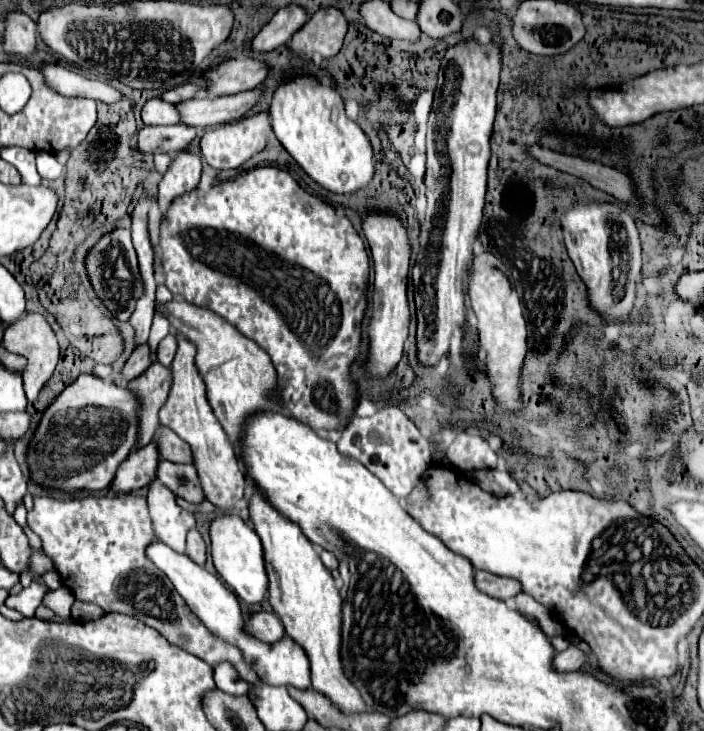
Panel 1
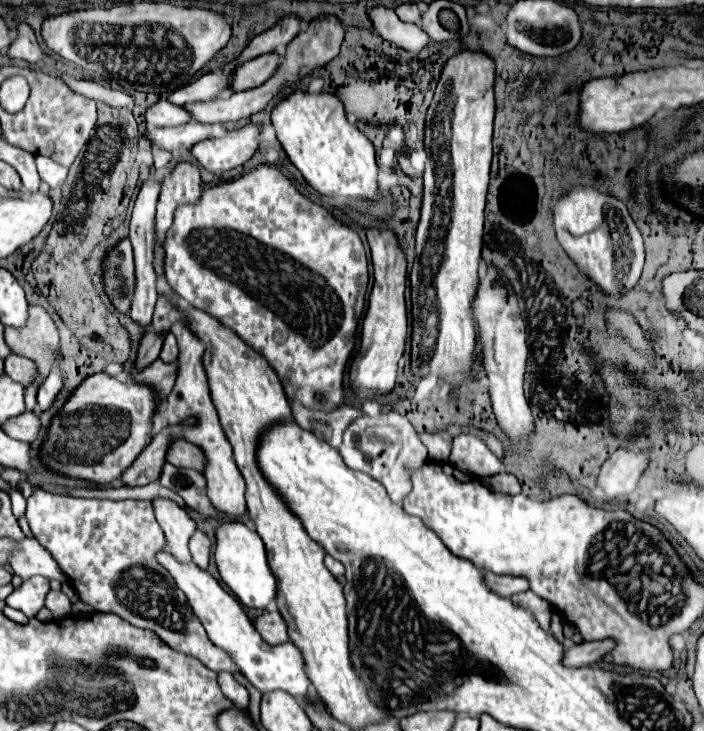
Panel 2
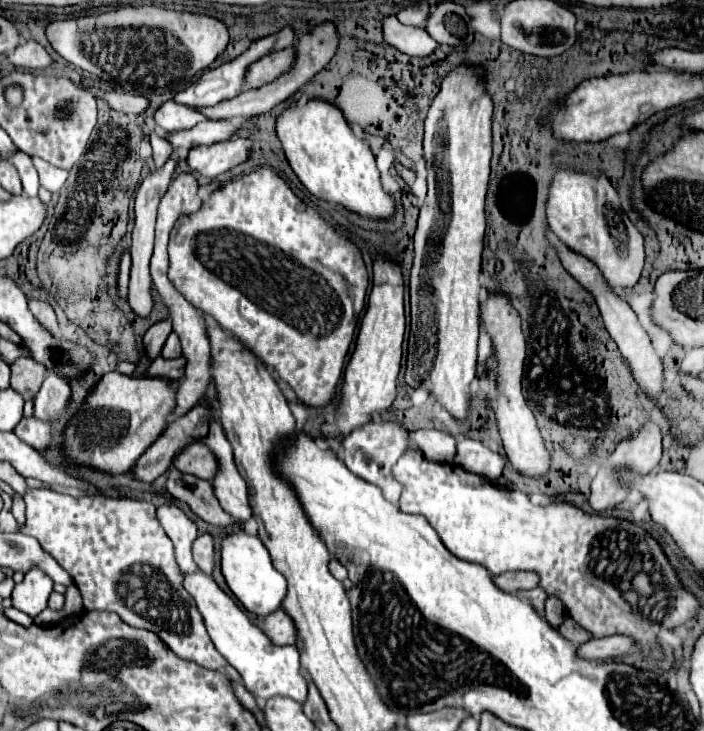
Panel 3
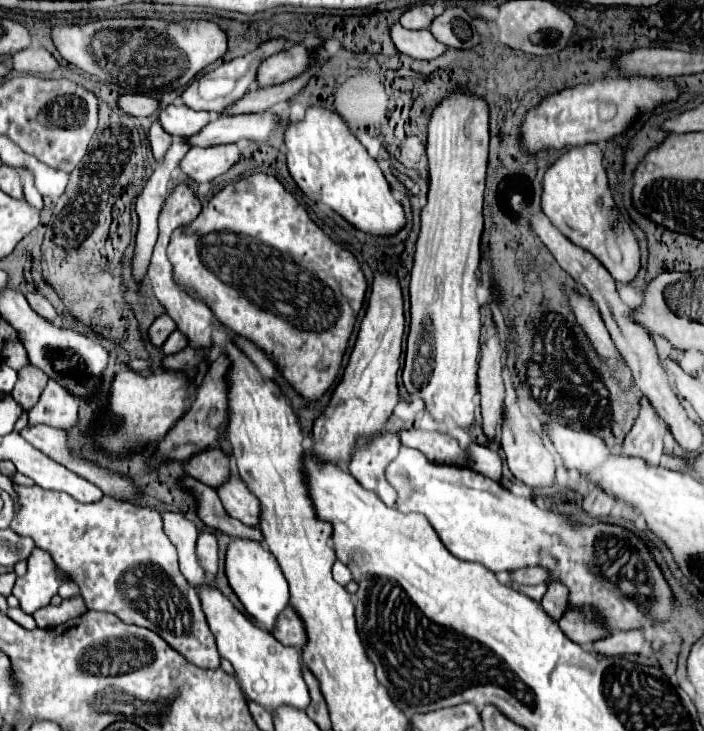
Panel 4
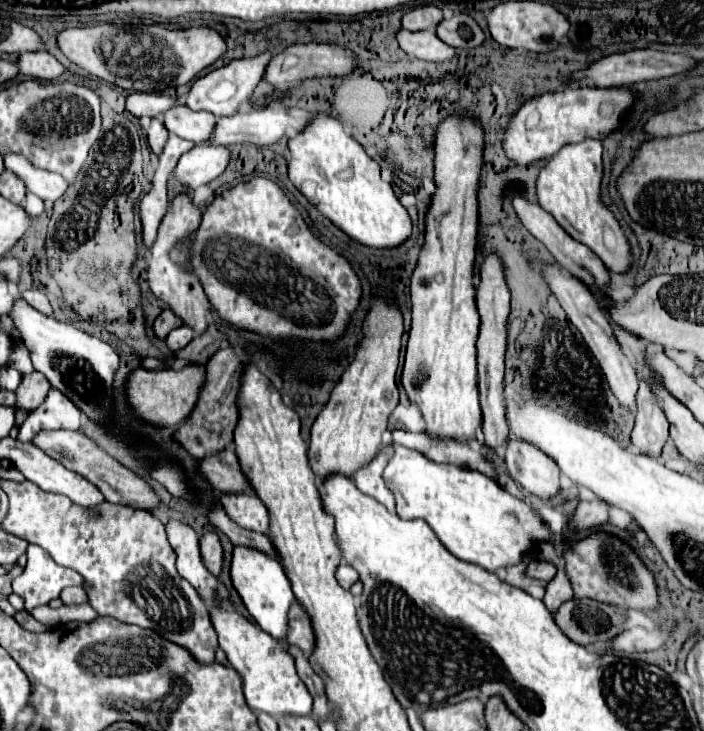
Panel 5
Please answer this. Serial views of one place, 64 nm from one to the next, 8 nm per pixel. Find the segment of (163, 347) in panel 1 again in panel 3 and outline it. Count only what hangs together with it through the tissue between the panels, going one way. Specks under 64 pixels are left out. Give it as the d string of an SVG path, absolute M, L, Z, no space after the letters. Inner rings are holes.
M172 332L162 348L162 356L164 358L178 358L182 354L182 348L180 348L180 338L176 336L176 332Z

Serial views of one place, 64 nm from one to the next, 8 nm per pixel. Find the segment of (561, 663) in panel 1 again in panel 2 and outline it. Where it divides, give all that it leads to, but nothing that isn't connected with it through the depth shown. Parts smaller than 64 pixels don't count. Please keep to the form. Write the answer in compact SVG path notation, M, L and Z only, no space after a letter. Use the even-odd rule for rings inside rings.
M606 638L598 642L582 642L568 648L568 656L564 658L564 664L568 666L590 666L598 660L602 660L606 654L610 654L616 648L616 640Z

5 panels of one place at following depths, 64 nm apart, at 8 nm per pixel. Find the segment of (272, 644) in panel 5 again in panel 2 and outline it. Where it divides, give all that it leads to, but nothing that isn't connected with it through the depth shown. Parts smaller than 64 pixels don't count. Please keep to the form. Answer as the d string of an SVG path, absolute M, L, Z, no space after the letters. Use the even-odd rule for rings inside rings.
M160 552L158 554L160 564L168 568L172 578L176 580L178 588L188 596L188 602L194 610L194 614L200 618L202 626L206 628L210 640L222 648L234 664L240 668L240 672L246 676L246 680L258 688L262 694L274 692L274 690L284 690L292 694L294 698L304 698L306 690L310 686L310 680L304 672L304 660L300 650L292 642L284 642L280 646L270 646L262 640L262 636L256 632L254 624L248 620L246 612L242 610L240 602L228 594L206 570L198 568L196 564L180 564L170 552Z

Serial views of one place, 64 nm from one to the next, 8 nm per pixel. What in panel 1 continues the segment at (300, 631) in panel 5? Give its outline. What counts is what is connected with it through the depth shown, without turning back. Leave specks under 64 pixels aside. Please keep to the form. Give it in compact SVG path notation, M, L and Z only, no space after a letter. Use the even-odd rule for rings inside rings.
M258 612L246 620L246 630L258 640L274 644L286 636L280 618L274 612Z

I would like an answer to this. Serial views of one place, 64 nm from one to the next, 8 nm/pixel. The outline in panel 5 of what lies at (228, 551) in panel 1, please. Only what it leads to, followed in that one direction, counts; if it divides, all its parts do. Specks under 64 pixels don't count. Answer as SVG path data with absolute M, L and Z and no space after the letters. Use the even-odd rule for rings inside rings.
M236 546L234 554L232 554L230 576L232 576L234 588L238 590L242 602L246 604L254 622L270 636L286 638L288 630L290 630L288 610L290 610L290 604L294 602L294 592L292 592L292 584L284 572L282 564L270 556L264 556L262 552L254 550L254 548Z

